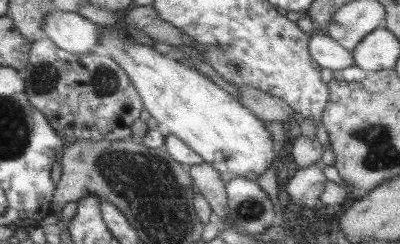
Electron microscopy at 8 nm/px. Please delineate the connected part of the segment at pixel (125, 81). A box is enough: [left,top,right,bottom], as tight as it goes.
[20,38,145,144]

